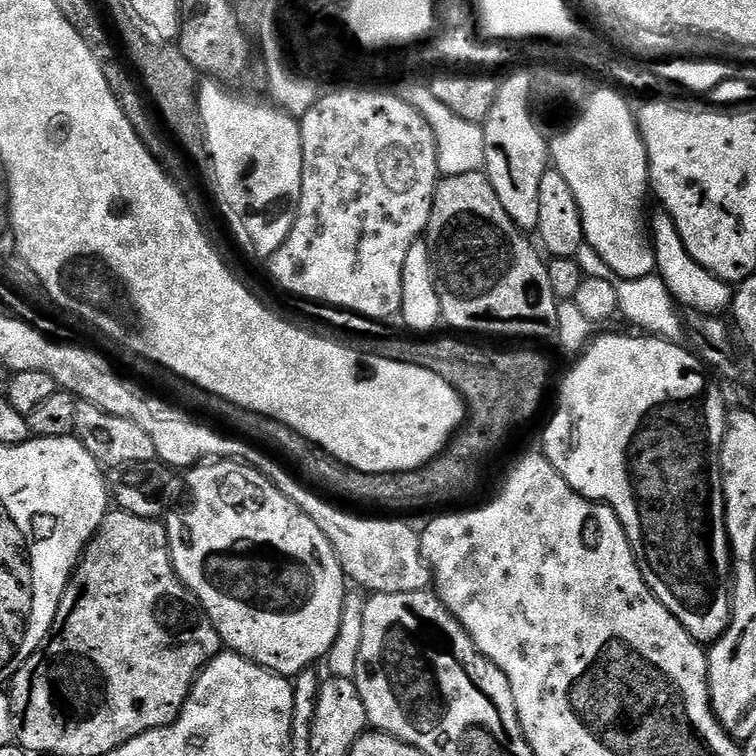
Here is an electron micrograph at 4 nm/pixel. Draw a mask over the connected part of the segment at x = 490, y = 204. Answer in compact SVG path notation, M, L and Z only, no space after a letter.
M483 171L471 172L470 174L458 174L457 176L443 177L437 183L434 202L432 203L432 213L426 233L426 243L428 249L432 252L432 263L436 271L436 289L440 295L440 318L445 325L449 324L452 328L457 328L457 333L468 334L464 332L481 332L484 336L525 336L528 340L544 340L555 337L556 327L558 326L558 303L554 294L554 286L550 286L550 274L548 265L542 259L542 252L535 243L531 244L529 237L516 225L506 214L506 206L502 206L502 201L498 199L498 194L494 194L494 186L488 180Z

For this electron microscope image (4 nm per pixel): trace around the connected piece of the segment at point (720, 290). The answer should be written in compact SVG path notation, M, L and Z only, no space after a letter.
M656 210L653 216L651 213L650 239L656 255L656 272L668 287L677 305L685 304L685 309L705 314L724 314L731 309L734 297L733 285L719 280L714 274L710 274L710 270L698 266L698 262L690 258L678 234L678 226L674 226L674 218L670 218L668 212Z

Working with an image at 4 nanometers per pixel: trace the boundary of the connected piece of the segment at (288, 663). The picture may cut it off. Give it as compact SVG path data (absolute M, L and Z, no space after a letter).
M227 458L217 459L215 462L201 462L187 469L188 488L192 491L192 508L185 512L176 512L166 520L168 529L168 549L172 555L172 565L178 578L190 591L195 594L196 601L204 608L204 613L210 618L214 630L218 630L220 643L229 652L236 652L248 660L253 660L258 666L277 672L280 676L295 678L307 673L311 664L320 664L325 659L328 651L334 646L338 638L339 628L342 626L343 598L346 593L346 577L342 566L336 557L334 546L318 530L318 526L303 512L278 486L271 484L257 468L238 460Z

